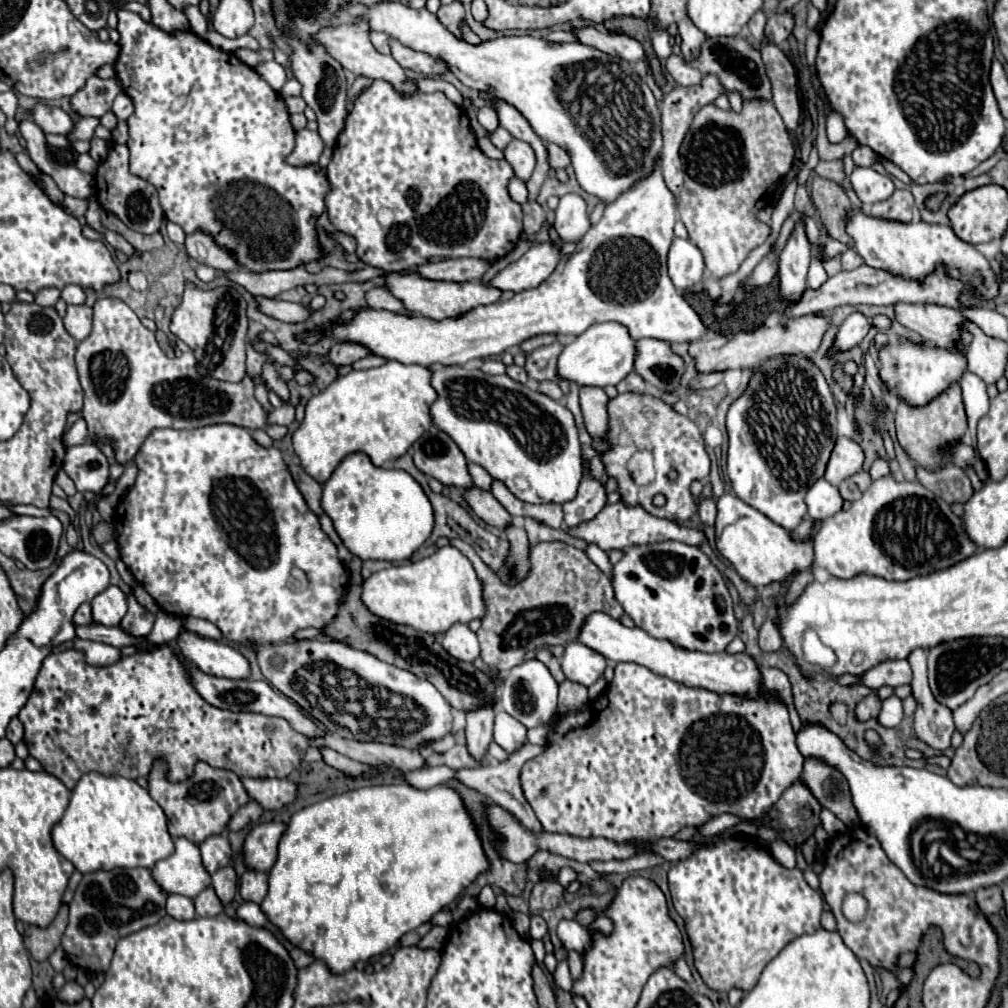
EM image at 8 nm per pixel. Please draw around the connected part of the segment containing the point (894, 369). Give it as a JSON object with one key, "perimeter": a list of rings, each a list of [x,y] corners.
{"perimeter":[[[961,330],[961,340],[957,342],[957,350],[949,348],[937,348],[929,346],[929,342],[911,342],[901,340],[897,344],[885,344],[877,358],[879,376],[883,380],[883,386],[893,392],[899,400],[905,400],[909,406],[925,406],[933,398],[937,398],[941,392],[945,392],[953,382],[957,382],[967,372],[967,358],[961,354],[961,350],[969,348],[973,336],[967,330]]]}

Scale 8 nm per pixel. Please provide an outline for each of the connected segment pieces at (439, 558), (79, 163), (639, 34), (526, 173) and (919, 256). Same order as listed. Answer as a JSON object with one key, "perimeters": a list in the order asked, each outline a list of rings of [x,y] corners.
{"perimeters":[[[[443,546],[421,562],[399,564],[371,574],[363,582],[361,600],[379,618],[407,624],[427,634],[443,634],[455,622],[469,624],[471,620],[481,620],[487,610],[483,584],[477,578],[473,564],[453,546]]],[[[88,153],[78,155],[74,163],[78,169],[92,175],[96,174],[98,169],[98,163]]],[[[613,18],[613,20],[607,20],[605,22],[605,28],[609,32],[617,32],[617,34],[627,34],[635,40],[639,40],[645,50],[647,50],[647,56],[651,58],[649,62],[651,64],[657,64],[657,56],[653,56],[653,50],[651,50],[651,30],[649,30],[649,24],[647,20],[641,20],[641,18]]],[[[511,140],[511,144],[505,148],[505,160],[513,166],[515,174],[527,182],[527,178],[533,174],[535,168],[535,150],[523,142],[523,140]]],[[[847,210],[847,234],[855,242],[855,250],[865,260],[867,266],[883,266],[885,270],[895,270],[895,274],[903,274],[903,278],[923,278],[927,270],[935,270],[935,266],[945,264],[949,274],[961,278],[965,286],[975,286],[975,292],[983,300],[991,300],[999,292],[997,272],[991,268],[989,260],[977,252],[971,244],[963,242],[955,236],[951,226],[927,224],[927,222],[897,222],[885,218],[873,218],[863,210]]]]}

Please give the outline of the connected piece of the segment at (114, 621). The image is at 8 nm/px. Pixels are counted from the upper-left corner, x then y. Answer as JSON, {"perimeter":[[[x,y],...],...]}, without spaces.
{"perimeter":[[[109,586],[91,600],[93,620],[103,626],[119,626],[125,612],[127,612],[125,594],[117,586]]]}

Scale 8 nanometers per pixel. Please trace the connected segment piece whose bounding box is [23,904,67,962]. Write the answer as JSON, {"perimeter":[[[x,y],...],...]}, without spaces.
{"perimeter":[[[63,904],[63,908],[57,912],[55,920],[47,928],[39,928],[39,926],[25,928],[23,942],[29,954],[33,956],[33,960],[43,962],[49,958],[49,954],[59,946],[59,938],[63,936],[65,926],[67,926],[67,906]]]}

